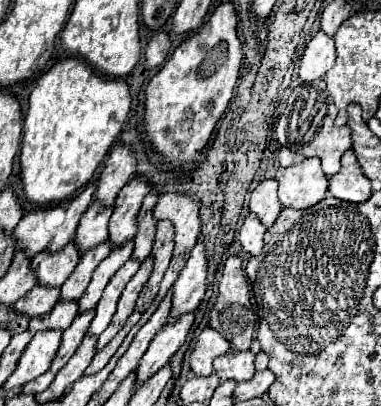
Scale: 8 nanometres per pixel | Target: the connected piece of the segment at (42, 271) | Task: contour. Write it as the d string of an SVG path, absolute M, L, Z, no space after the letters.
M70 241L66 249L58 251L58 255L36 255L30 263L32 271L38 277L38 285L42 287L62 287L62 283L68 279L68 275L78 265L80 255L74 251L74 243Z

